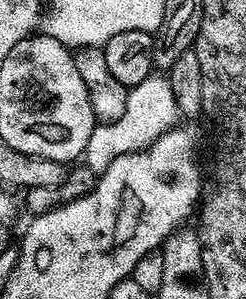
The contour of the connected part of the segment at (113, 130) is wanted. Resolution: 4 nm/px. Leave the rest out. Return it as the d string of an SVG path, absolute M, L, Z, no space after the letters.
M153 73L138 85L128 88L126 110L116 123L102 123L90 133L90 141L86 141L86 149L82 156L89 169L97 173L104 171L118 157L135 151L145 151L162 133L177 126L181 118L178 105L174 101L174 89L170 89L167 74Z

